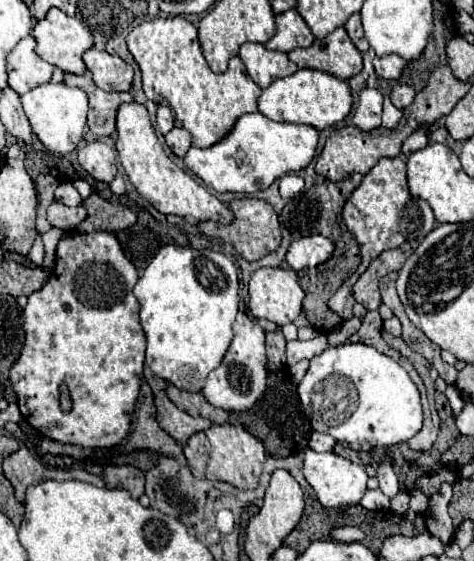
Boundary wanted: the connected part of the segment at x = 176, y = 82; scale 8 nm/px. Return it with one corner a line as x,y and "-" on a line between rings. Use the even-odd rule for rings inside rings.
184,17
144,21
130,31
128,49
142,71
146,97
174,111
174,125
190,131
194,147
212,147
230,133
244,113
258,111
262,89
248,77
242,59
232,57
226,73
212,73
202,55
198,31

